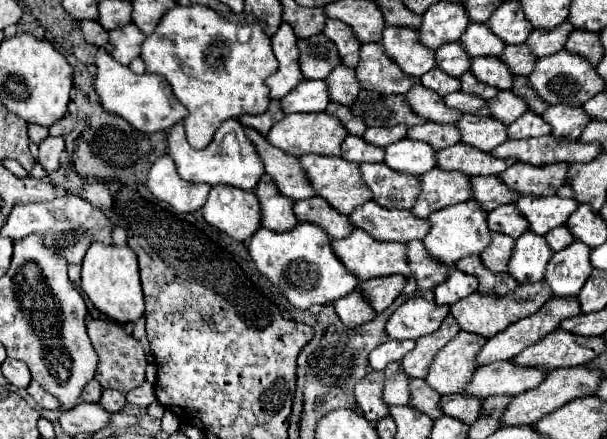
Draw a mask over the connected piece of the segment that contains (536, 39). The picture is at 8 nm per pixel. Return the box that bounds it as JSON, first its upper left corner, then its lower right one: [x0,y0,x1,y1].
[525,22,571,58]

